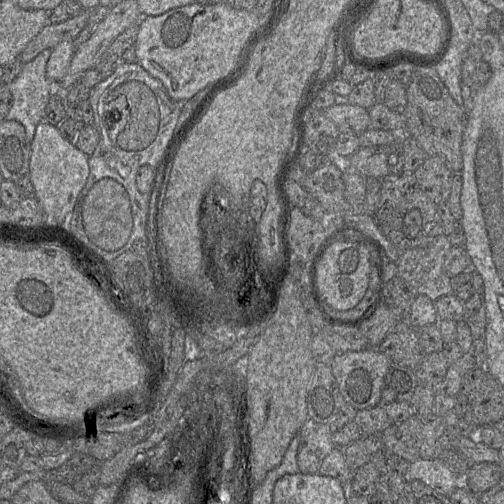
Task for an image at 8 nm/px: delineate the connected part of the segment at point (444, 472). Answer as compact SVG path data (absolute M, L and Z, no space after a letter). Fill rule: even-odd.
M440 460L414 461L403 476L408 482L420 480L446 496L450 496L461 484L461 479Z

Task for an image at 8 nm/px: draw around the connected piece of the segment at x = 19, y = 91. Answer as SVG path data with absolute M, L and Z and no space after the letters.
M44 49L33 60L24 63L20 73L8 84L12 105L5 119L20 122L25 128L29 143L33 141L37 125L44 119L45 107L54 91L54 83L46 76L46 64L51 52L52 49Z

